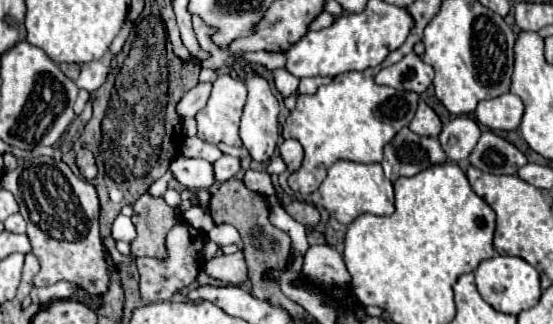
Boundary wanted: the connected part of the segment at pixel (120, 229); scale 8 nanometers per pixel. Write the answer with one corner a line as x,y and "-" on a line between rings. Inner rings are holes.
119,214
113,224
111,224
111,236
115,240
125,240
125,242
131,242
135,238
135,226
131,222
131,218

